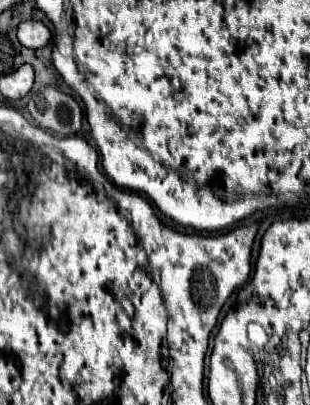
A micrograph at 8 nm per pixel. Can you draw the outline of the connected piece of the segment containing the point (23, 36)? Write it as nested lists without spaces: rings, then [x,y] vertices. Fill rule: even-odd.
[[[29,20],[29,22],[19,24],[17,38],[25,48],[37,50],[37,48],[43,48],[51,40],[51,30],[43,22]]]

